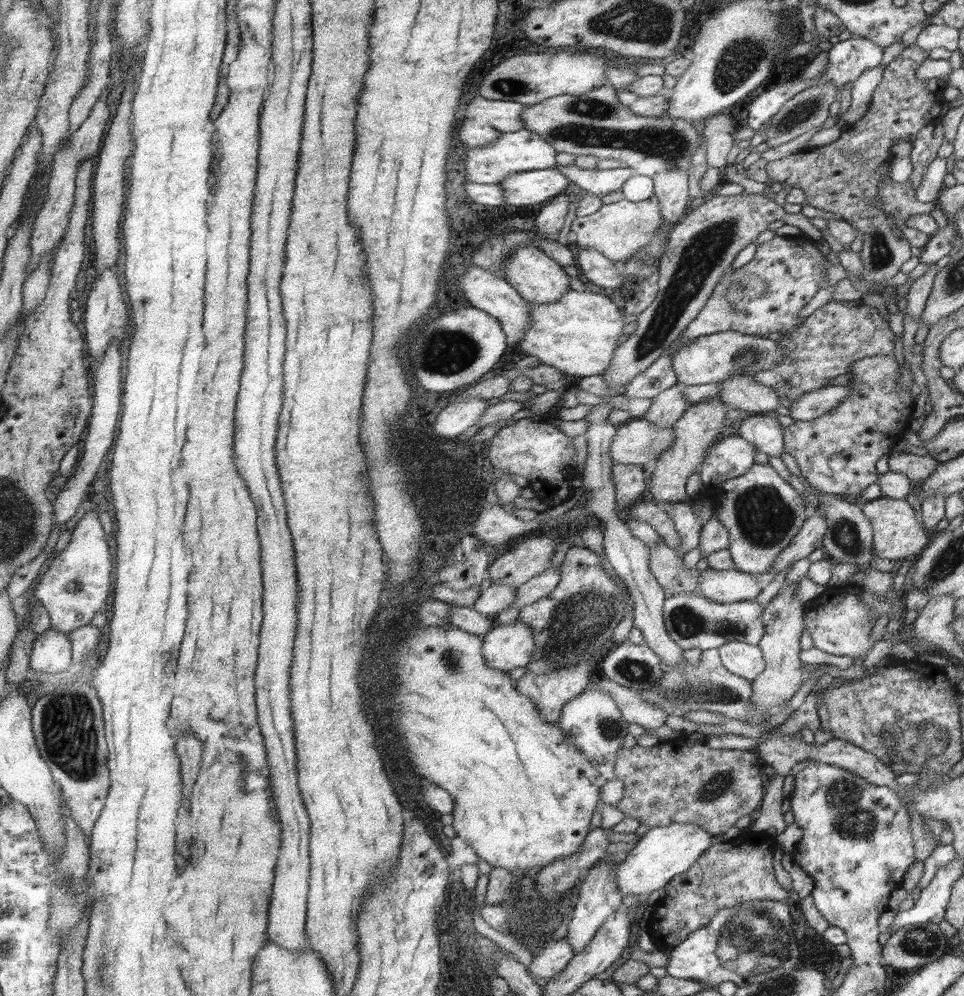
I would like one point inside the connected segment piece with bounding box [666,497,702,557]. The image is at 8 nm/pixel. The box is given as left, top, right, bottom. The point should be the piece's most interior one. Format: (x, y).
(689, 528)

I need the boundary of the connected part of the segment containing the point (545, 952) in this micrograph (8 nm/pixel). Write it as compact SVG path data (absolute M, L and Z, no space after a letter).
M565 938L561 941L550 941L546 947L538 951L527 967L531 978L546 978L548 980L560 972L576 954L570 943Z

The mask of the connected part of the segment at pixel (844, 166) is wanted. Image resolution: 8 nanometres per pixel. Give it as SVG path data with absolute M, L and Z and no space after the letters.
M910 45L909 47L906 47L892 62L890 62L884 70L884 74L882 74L882 82L876 86L876 89L874 90L874 93L871 97L870 107L868 107L868 112L864 114L864 117L860 119L860 121L856 123L850 123L848 125L845 125L842 134L838 138L837 141L833 142L832 144L828 144L827 146L820 146L820 147L812 147L810 149L805 149L798 154L792 154L791 156L788 156L787 158L782 158L782 160L774 160L774 162L767 162L766 166L766 172L767 177L769 178L768 181L771 182L780 182L783 186L791 186L791 188L799 188L800 190L804 191L804 194L806 194L806 204L810 204L814 206L814 208L820 209L822 211L831 212L832 214L837 214L840 216L840 218L848 224L850 224L854 229L858 230L860 234L862 234L863 237L863 247L862 250L860 250L860 258L863 262L862 266L862 272L860 272L859 278L853 276L853 281L859 285L860 287L863 286L869 286L870 282L873 282L874 284L882 284L881 282L884 282L884 280L888 280L889 278L892 278L893 276L896 276L898 272L900 272L900 266L906 262L909 258L912 258L912 250L910 249L910 243L904 238L904 236L901 234L897 234L892 230L891 225L887 221L887 214L884 214L884 211L880 211L876 209L875 206L873 206L873 202L877 199L877 194L879 191L879 186L883 185L885 183L885 180L887 179L886 176L888 176L891 166L892 166L892 146L896 144L897 142L908 142L910 146L912 146L912 142L914 142L914 138L920 134L922 129L925 129L928 124L934 124L934 123L928 123L924 122L924 114L928 112L928 108L932 106L932 104L938 104L942 98L936 98L936 92L932 94L932 92L928 92L926 88L924 88L924 82L922 82L922 79L918 79L916 77L916 70L918 70L918 66L922 64L923 60L926 60L926 58L929 57L929 52L926 52L925 50L922 50L918 45Z

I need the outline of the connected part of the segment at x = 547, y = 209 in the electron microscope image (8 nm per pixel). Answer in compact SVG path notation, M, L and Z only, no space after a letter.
M567 193L549 200L548 204L540 210L540 214L536 216L534 230L537 239L557 238L569 210L570 199L568 199Z

